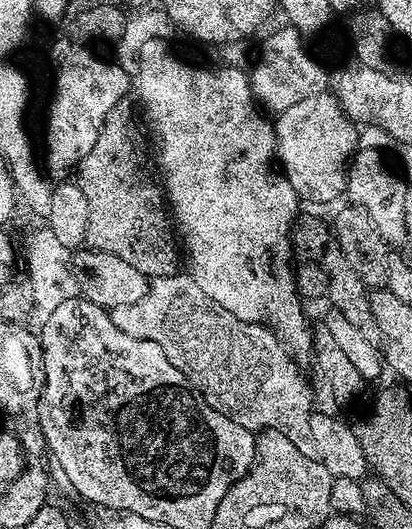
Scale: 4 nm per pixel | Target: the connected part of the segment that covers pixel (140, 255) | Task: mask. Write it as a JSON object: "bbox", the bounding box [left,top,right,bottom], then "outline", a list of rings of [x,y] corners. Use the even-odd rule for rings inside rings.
{"bbox":[75,100,183,276],"outline":[[[122,100],[115,108],[111,108],[99,132],[99,140],[95,140],[91,152],[87,152],[87,156],[83,156],[83,160],[77,165],[75,181],[77,187],[83,192],[83,196],[87,196],[87,220],[89,221],[87,242],[94,250],[107,252],[111,256],[119,256],[119,260],[127,260],[146,276],[176,274],[182,269],[183,254],[179,249],[174,227],[171,225],[167,199],[158,179],[156,182],[152,172],[149,171],[151,158],[150,155],[149,158],[145,155],[147,138],[143,130],[142,134],[136,120],[133,119],[133,110],[128,106],[128,101]]]}

